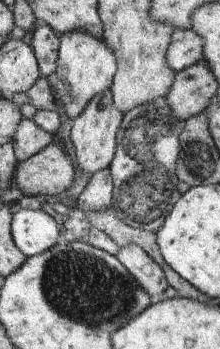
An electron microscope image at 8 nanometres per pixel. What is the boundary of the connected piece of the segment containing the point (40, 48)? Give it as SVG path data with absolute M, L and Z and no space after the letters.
M36 25L31 45L37 53L38 66L41 66L42 76L47 77L56 72L58 58L58 36L51 26Z

